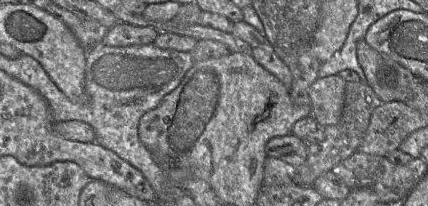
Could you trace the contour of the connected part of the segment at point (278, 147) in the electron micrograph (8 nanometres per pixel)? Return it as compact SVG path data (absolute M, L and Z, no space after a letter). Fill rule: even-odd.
M293 133L271 138L265 150L267 156L279 158L295 168L302 166L308 155L308 145Z

